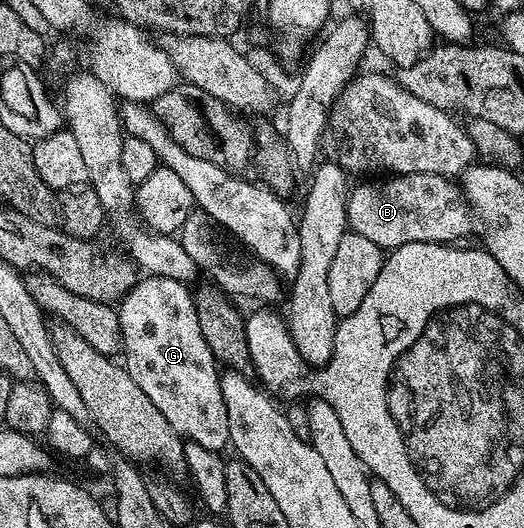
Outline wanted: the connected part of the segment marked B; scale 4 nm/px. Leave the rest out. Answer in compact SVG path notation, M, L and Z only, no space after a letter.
M397 174L385 178L370 178L367 184L358 184L349 189L346 197L346 223L349 231L368 238L368 242L376 242L384 250L393 250L408 242L428 242L429 244L450 244L458 242L469 230L471 221L468 217L472 209L466 203L462 189L453 179L436 174Z

